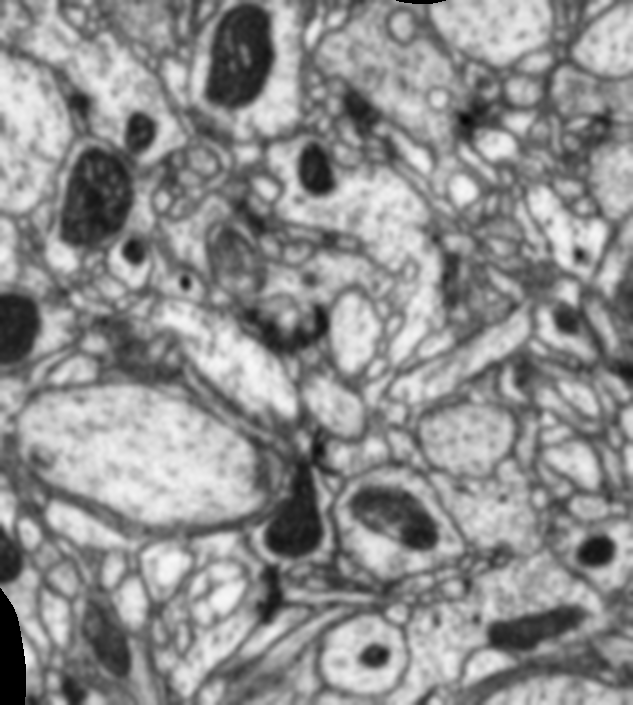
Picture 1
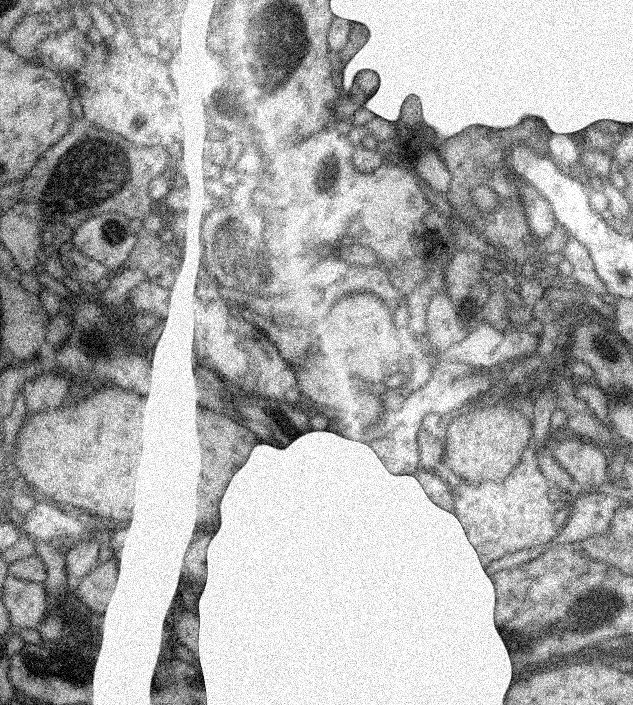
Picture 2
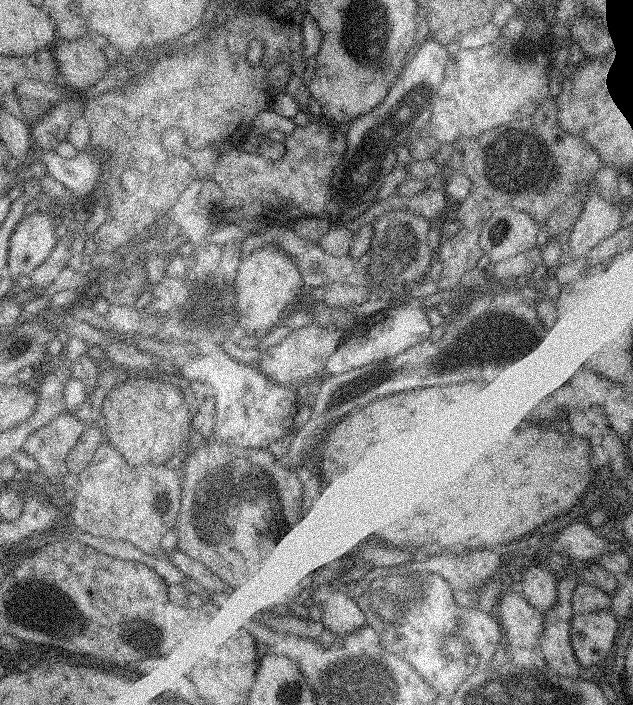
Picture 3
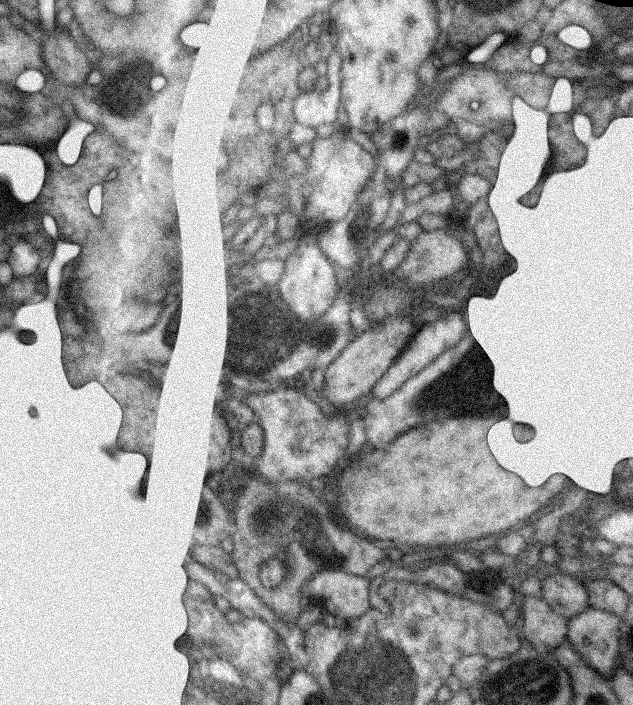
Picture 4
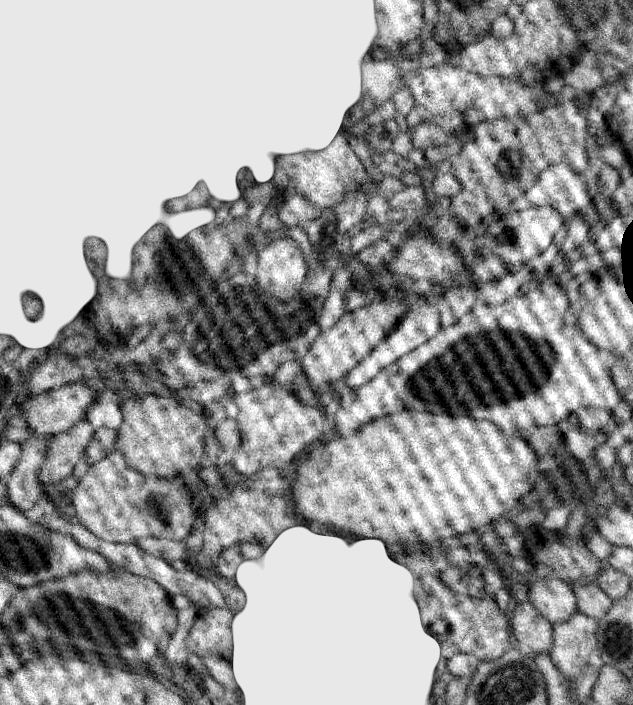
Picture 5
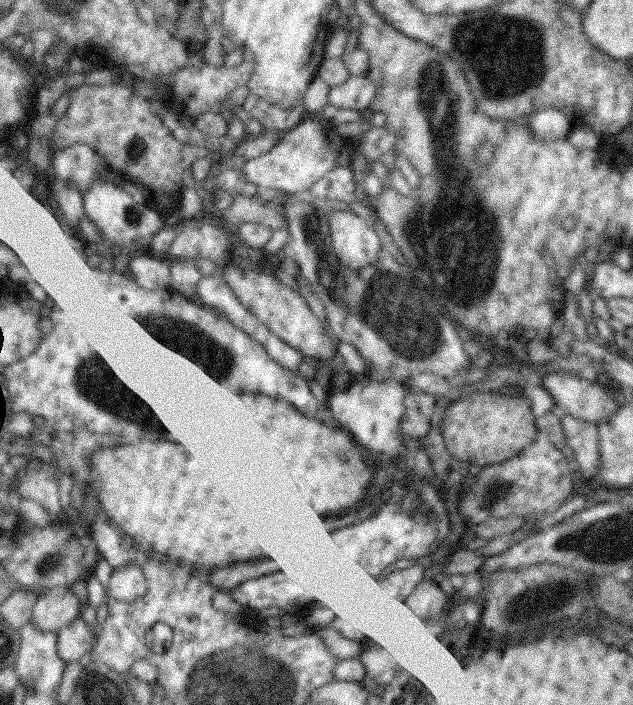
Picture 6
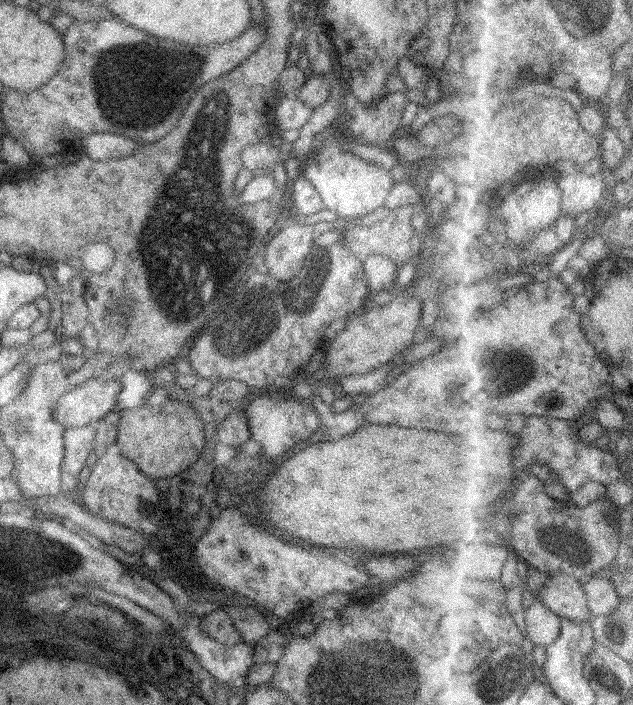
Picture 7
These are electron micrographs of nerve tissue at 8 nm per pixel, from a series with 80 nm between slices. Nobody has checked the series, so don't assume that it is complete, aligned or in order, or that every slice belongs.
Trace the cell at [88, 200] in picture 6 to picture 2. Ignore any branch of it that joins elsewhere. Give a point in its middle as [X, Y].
[106, 237]

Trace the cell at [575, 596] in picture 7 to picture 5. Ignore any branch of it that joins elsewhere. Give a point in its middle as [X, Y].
[553, 600]

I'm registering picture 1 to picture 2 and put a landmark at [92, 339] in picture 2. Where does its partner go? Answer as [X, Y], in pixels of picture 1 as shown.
[120, 344]

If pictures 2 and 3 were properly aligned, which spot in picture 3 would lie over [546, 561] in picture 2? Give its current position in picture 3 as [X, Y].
[89, 556]

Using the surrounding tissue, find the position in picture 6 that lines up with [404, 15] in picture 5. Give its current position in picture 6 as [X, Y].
[239, 18]

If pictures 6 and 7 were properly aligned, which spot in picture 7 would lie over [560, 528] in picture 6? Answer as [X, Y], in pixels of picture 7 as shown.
[81, 547]

